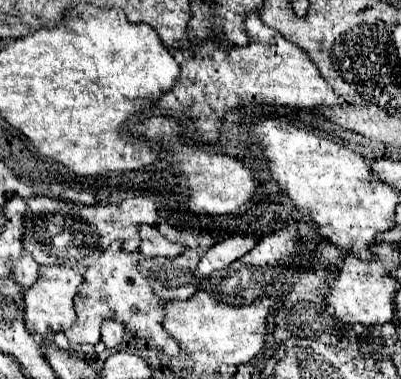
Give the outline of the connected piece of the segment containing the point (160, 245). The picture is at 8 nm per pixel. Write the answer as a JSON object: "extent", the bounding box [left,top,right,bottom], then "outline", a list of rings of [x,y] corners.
{"extent":[141,225,185,259],"outline":[[[141,225],[141,253],[145,257],[165,257],[165,259],[173,259],[177,257],[185,247],[179,243],[169,241],[165,235],[161,235],[157,231],[157,227],[151,225]]]}

